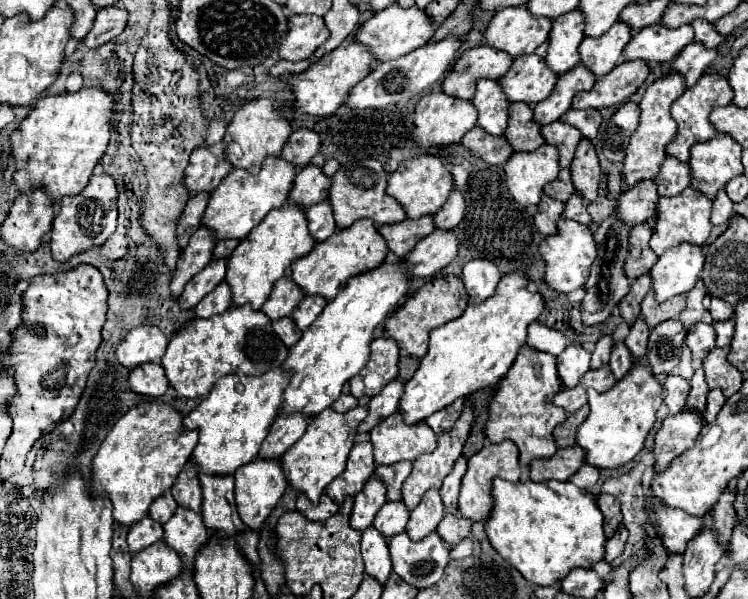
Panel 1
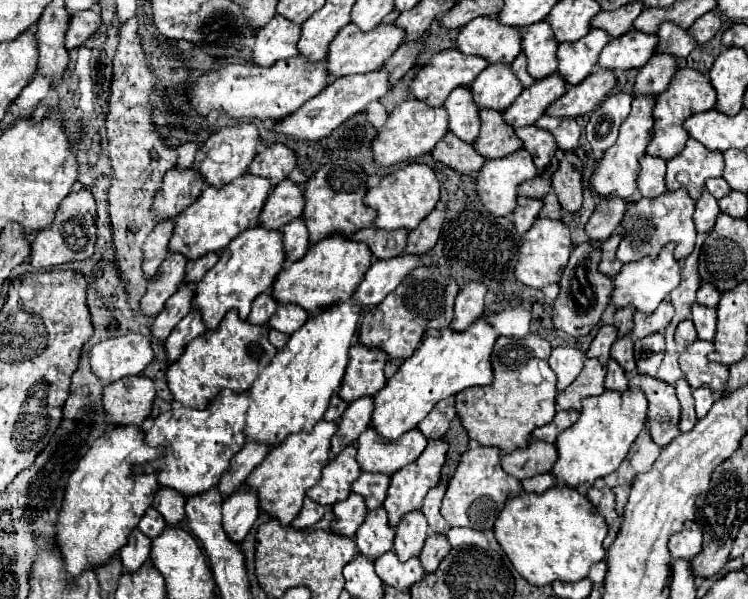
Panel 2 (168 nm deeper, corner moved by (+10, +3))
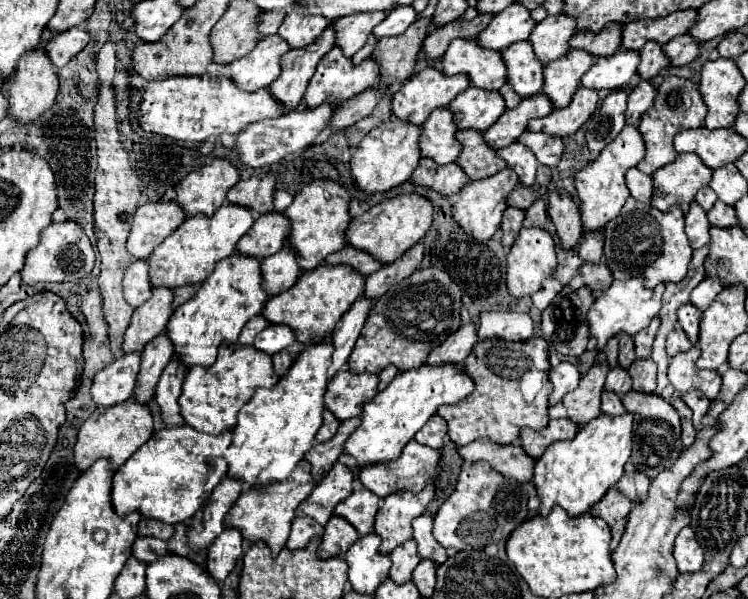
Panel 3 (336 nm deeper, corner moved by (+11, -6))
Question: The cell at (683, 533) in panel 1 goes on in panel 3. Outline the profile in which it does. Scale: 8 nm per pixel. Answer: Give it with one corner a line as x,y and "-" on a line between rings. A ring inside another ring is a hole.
683,527
681,533
677,535
673,555
675,555
675,561
677,561
679,573
691,573
691,571
701,569
703,551
701,551
691,527

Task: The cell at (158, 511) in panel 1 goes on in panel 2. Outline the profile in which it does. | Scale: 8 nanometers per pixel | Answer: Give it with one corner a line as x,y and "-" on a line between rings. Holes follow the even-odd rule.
148,508
138,524
138,530
144,532
148,538
160,536
164,532
164,528
166,528
166,522
162,520
162,516
158,516
158,512
154,512
154,508

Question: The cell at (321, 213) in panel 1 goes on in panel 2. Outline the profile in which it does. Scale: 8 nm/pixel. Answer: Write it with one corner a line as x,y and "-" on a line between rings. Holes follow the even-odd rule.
298,218
298,220
294,220
294,224
286,224
286,228
282,228
282,244
284,244
284,254
286,254
288,262
296,262
306,254
310,242
308,242
308,230
306,230
302,218

